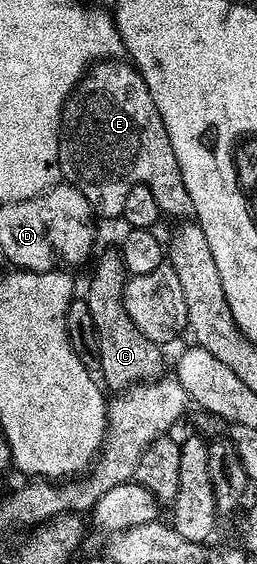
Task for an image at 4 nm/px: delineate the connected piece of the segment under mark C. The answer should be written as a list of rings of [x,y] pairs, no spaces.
[[[116,249],[109,250],[97,262],[97,267],[93,270],[93,279],[89,282],[89,294],[84,295],[87,308],[90,309],[91,320],[97,329],[97,338],[99,346],[99,356],[101,357],[100,377],[105,377],[104,385],[110,386],[110,391],[120,392],[128,387],[138,384],[144,384],[154,381],[166,373],[165,358],[161,355],[162,347],[156,342],[147,340],[147,336],[143,336],[143,332],[139,332],[139,328],[135,328],[135,324],[131,320],[131,316],[127,316],[127,308],[125,307],[125,283],[127,281],[127,271],[120,253]]]

